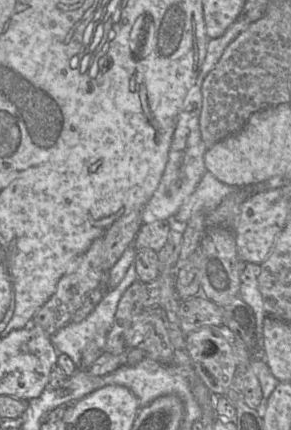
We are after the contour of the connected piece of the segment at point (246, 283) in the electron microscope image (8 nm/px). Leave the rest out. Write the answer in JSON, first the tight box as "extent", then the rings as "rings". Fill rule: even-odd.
{"extent":[239,263,267,361],"rings":[[[247,263],[242,273],[242,281],[239,296],[252,309],[256,318],[256,333],[258,337],[258,350],[253,354],[254,361],[263,360],[263,327],[267,316],[264,309],[262,294],[259,291],[258,277],[261,273],[261,265]]]}

